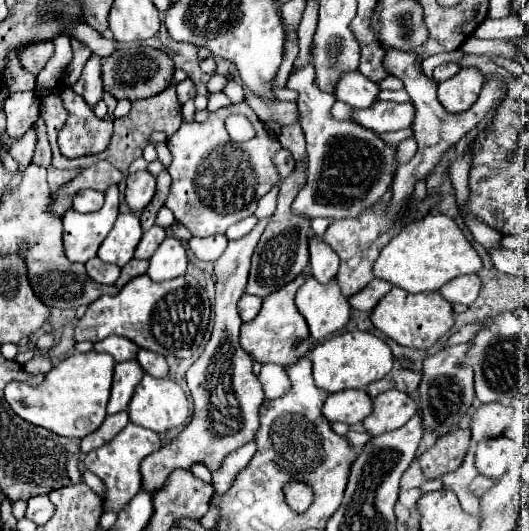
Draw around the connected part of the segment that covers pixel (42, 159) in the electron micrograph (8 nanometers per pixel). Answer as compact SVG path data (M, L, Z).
M42 117L36 121L36 131L38 131L38 145L36 145L36 153L34 153L32 163L42 165L42 167L50 167L52 151L50 151L50 143L46 139L46 123Z

